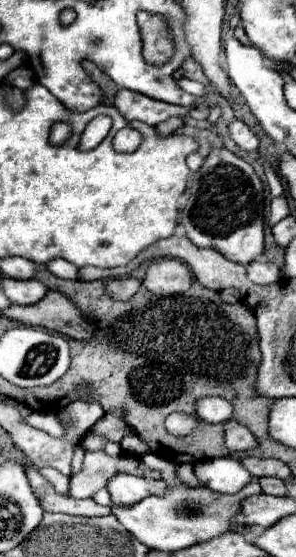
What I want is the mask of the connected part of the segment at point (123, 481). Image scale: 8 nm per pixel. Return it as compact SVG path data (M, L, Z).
M114 474L108 484L106 484L112 500L122 506L136 504L144 500L146 496L152 494L162 494L164 492L164 482L162 480L150 480L150 478L140 478L132 474Z

